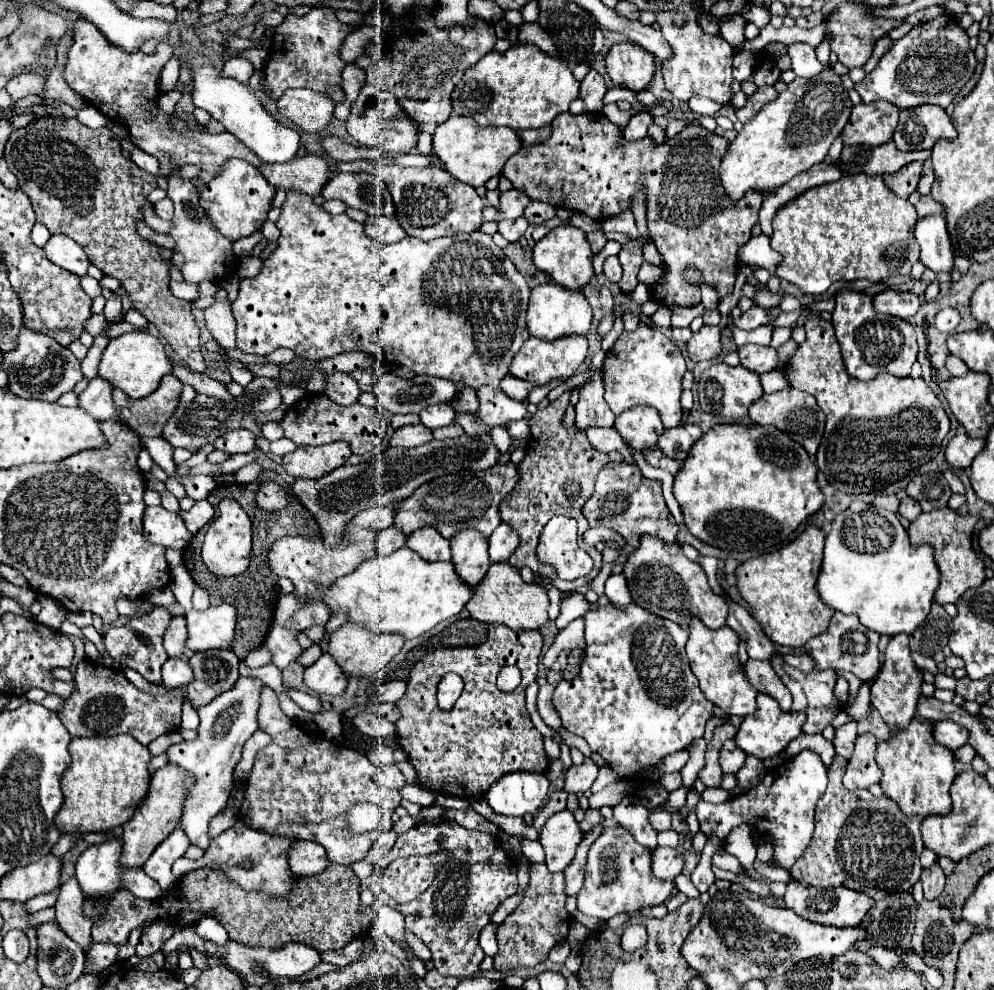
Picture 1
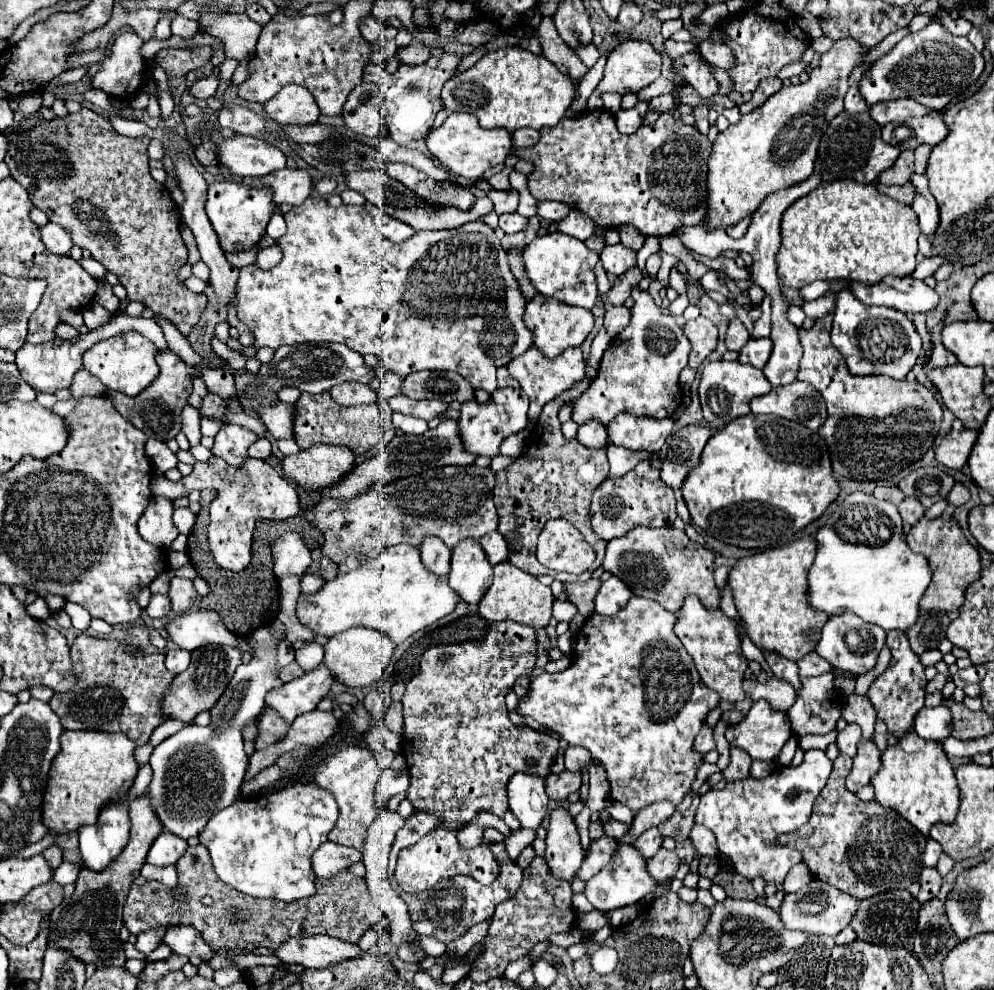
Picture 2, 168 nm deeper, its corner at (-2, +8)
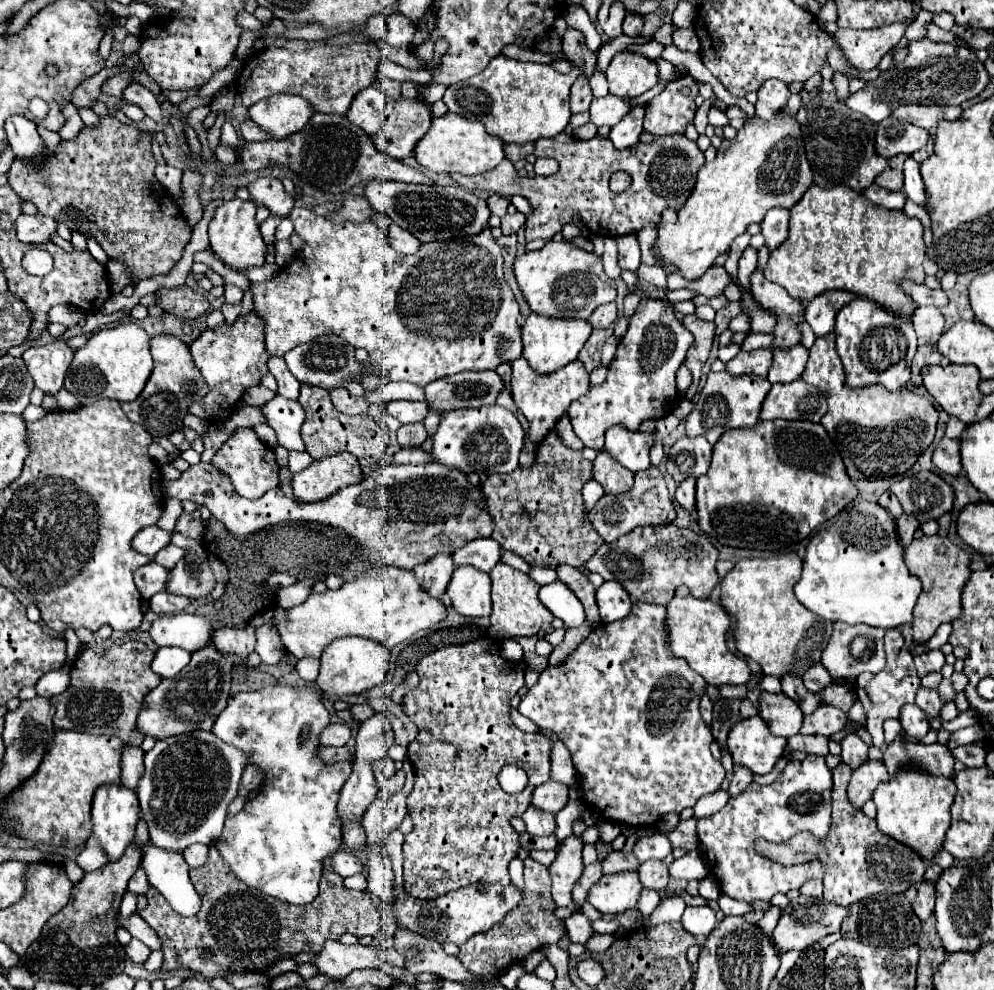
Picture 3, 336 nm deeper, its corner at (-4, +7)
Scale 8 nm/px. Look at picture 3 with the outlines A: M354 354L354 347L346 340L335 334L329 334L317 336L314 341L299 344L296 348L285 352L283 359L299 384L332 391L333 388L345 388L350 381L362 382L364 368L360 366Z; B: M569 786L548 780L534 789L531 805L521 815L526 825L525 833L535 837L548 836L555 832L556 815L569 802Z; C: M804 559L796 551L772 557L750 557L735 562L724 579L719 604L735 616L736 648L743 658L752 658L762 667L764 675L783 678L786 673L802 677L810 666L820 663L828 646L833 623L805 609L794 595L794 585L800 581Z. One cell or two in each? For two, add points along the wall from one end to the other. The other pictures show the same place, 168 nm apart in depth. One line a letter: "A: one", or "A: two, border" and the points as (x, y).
A: one
B: two, border (531, 805), (551, 812), (554, 815)
C: one

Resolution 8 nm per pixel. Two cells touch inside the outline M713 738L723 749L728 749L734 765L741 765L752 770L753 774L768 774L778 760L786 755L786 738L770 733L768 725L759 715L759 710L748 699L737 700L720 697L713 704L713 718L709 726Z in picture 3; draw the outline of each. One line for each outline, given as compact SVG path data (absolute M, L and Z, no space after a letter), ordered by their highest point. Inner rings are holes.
M720 697L713 704L713 718L709 726L713 738L723 749L728 749L730 729L738 722L759 715L759 710L748 699L737 700Z
M757 715L734 725L728 733L727 745L734 765L744 766L752 770L753 774L762 775L768 774L776 766L778 760L786 755L784 749L788 745L788 740L771 734L765 720Z

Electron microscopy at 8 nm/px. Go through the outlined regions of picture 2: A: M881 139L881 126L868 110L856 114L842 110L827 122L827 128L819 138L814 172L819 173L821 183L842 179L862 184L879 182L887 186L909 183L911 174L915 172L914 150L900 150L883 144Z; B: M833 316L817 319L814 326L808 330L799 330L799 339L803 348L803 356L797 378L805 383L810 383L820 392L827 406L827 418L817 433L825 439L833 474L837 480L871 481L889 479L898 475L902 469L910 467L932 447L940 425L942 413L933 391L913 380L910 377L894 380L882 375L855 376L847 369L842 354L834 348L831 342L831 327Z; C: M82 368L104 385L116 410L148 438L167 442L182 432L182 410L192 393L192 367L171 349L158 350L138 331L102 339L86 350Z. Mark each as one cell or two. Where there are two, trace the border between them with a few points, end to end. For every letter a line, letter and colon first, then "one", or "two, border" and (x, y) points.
A: two, border (901, 150), (894, 162), (877, 177), (877, 181)
B: one
C: two, border (158, 350), (157, 376), (139, 393), (128, 396), (123, 392), (107, 389)

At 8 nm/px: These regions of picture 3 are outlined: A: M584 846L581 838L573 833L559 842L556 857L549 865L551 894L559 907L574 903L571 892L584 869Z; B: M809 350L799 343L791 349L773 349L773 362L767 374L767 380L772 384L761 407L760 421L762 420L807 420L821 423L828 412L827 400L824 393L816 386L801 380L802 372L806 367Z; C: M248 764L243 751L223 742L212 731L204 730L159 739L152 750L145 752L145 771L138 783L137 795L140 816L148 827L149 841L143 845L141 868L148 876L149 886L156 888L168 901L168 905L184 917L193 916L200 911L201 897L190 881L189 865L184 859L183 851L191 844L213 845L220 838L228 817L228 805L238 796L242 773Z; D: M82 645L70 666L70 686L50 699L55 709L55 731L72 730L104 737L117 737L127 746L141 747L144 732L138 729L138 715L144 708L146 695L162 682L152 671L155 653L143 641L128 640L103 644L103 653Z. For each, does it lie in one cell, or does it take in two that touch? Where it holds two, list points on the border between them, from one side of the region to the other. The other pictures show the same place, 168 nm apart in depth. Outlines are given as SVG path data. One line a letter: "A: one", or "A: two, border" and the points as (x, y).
A: one
B: two, border (800, 379), (794, 379), (786, 383), (777, 382), (772, 385)
C: two, border (149, 841), (163, 849), (182, 853)
D: one

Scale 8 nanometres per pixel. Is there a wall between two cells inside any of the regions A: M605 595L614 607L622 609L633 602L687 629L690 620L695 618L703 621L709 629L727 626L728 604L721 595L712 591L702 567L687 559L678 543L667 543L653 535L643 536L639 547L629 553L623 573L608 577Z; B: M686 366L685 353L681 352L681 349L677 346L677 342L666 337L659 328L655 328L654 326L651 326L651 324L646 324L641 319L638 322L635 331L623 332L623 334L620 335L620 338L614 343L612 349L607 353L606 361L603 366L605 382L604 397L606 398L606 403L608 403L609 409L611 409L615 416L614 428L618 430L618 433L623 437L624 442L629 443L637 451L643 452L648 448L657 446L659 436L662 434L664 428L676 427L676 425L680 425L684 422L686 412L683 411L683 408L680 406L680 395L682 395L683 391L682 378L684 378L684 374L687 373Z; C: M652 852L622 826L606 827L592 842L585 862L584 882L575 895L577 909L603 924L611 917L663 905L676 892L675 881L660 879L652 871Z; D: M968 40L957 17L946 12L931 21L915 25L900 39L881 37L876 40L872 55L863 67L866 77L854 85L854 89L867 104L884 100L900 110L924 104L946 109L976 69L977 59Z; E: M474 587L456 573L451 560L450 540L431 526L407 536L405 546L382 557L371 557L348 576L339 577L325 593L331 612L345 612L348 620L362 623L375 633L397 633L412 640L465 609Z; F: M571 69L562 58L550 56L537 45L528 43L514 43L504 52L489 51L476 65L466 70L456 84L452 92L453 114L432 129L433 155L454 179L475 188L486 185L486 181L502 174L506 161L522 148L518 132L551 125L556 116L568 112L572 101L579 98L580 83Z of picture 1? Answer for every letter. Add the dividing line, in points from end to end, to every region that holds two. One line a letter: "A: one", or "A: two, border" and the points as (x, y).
A: two, border (623, 573), (627, 587), (632, 601)
B: two, border (615, 416), (632, 406), (650, 404), (659, 414), (664, 427)
C: one
D: two, border (890, 40), (888, 47), (881, 54), (875, 66), (867, 73)
E: two, border (404, 546), (413, 549), (426, 560), (450, 560)
F: two, border (453, 114), (470, 116), (482, 126), (488, 124), (500, 125), (513, 128), (517, 132)

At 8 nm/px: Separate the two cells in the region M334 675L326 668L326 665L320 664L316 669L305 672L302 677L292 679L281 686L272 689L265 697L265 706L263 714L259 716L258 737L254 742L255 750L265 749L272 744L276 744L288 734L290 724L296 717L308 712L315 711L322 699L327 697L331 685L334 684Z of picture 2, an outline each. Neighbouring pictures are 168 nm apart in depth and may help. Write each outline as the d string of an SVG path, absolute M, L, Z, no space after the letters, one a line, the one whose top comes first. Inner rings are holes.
M320 664L316 669L305 672L302 677L292 679L272 689L265 697L263 712L272 709L289 724L296 717L315 711L322 699L327 697L334 675Z
M267 709L258 718L259 735L254 742L255 750L265 749L265 747L276 744L288 734L290 724L279 717L272 709Z

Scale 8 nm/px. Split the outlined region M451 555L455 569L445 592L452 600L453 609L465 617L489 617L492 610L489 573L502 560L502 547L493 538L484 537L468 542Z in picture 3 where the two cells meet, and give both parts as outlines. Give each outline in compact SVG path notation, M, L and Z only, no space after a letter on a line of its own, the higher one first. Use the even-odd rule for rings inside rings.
M484 537L468 542L451 555L454 565L471 565L490 573L502 560L502 547L493 538Z
M455 565L446 594L457 613L465 617L489 617L492 610L489 573L471 565Z

